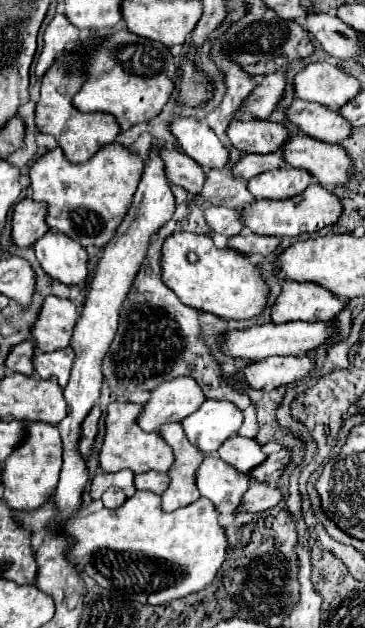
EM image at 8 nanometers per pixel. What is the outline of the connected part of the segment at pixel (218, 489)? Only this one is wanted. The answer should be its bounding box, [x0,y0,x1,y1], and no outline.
[196,454,252,514]

